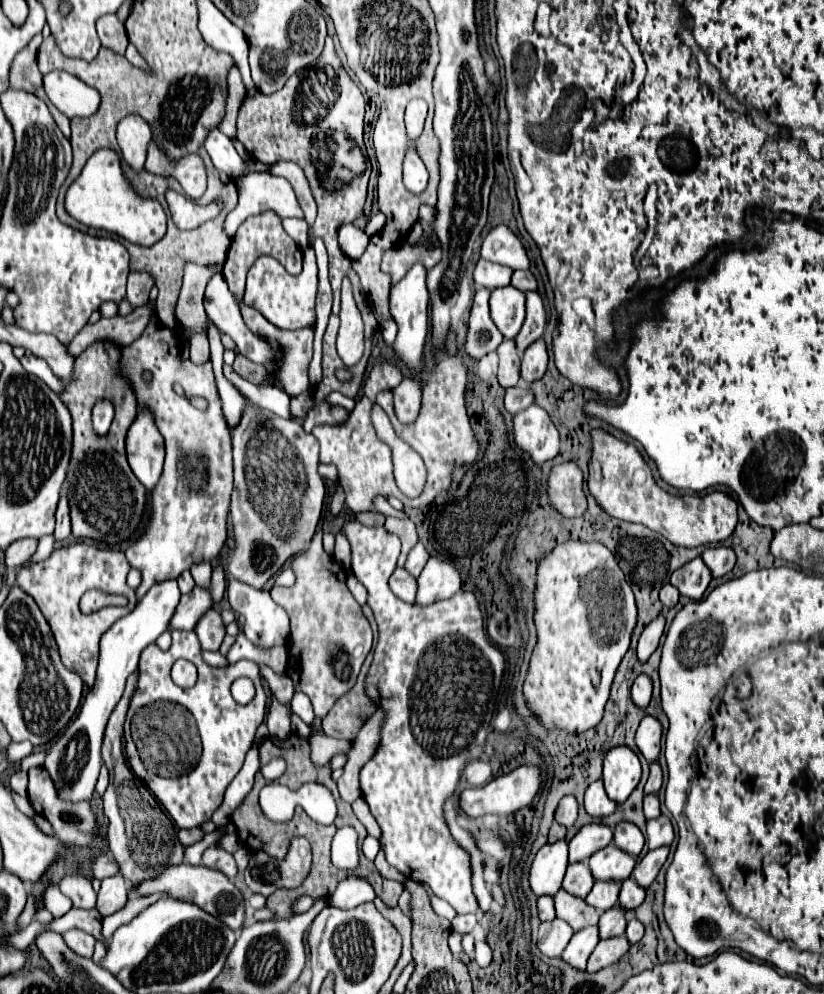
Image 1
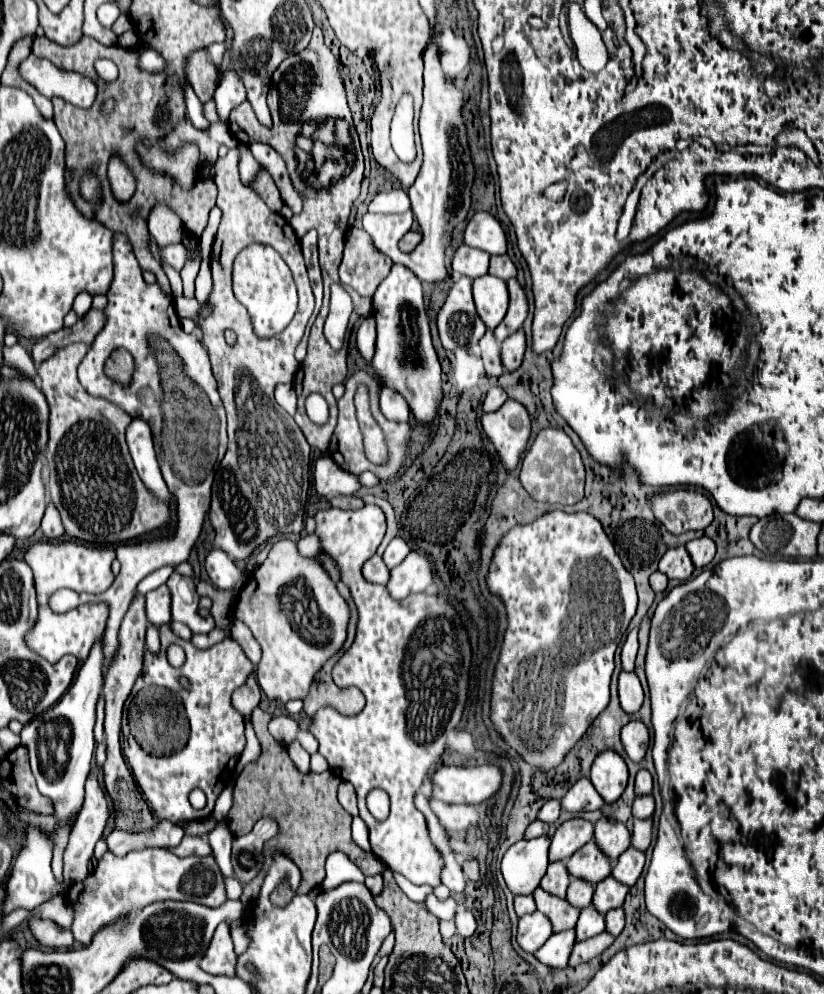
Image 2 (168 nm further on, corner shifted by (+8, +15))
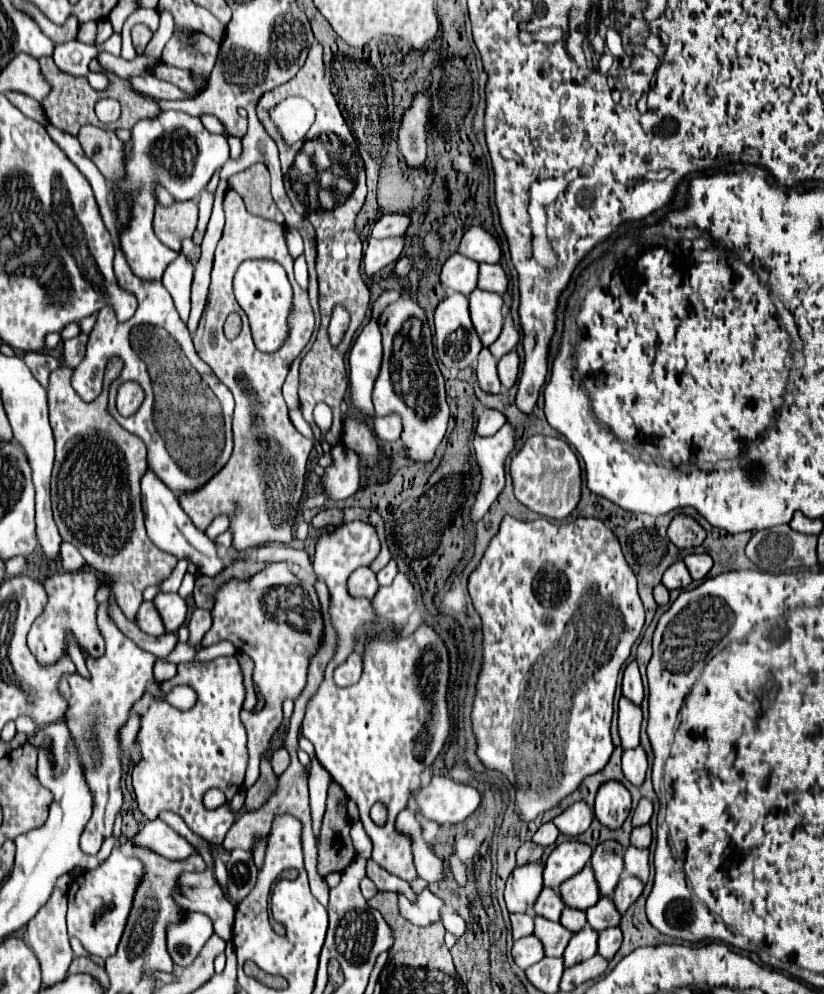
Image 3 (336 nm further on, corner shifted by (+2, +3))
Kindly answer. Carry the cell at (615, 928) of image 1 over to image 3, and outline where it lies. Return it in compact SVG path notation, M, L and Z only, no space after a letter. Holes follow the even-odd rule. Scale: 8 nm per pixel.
M582 928L582 932L576 932L566 950L564 950L564 968L576 966L588 958L592 958L596 954L596 944L598 944L598 932L592 932L592 928Z

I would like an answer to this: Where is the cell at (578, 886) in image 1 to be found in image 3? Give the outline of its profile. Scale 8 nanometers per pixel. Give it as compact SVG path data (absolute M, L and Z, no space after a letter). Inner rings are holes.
M544 888L534 904L534 912L536 916L542 916L546 920L554 920L558 922L560 920L560 914L564 910L564 904L562 904L562 898L558 896L556 890L550 890L550 888Z

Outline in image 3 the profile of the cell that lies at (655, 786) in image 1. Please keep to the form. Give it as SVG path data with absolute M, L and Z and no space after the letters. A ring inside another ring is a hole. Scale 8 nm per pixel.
M642 798L634 816L632 816L632 826L644 826L652 818L652 802L648 798Z

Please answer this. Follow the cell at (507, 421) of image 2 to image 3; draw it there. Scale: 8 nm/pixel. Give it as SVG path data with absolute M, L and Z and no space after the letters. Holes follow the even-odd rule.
M510 424L502 426L496 434L480 438L474 436L472 448L476 456L476 464L480 468L480 486L476 490L476 500L470 508L470 520L478 522L498 494L504 488L504 460L514 450L516 434Z

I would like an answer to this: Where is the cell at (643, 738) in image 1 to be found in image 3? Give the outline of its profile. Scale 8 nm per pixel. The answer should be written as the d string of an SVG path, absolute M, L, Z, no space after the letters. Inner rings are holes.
M642 746L634 750L626 750L622 754L622 772L626 780L632 782L634 786L640 786L644 782L646 768L648 768L648 760L646 760L646 752Z

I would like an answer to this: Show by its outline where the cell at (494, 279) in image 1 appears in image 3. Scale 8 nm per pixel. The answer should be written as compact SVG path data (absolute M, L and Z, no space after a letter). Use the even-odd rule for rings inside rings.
M454 252L440 270L440 284L446 290L456 290L468 296L478 284L478 262Z

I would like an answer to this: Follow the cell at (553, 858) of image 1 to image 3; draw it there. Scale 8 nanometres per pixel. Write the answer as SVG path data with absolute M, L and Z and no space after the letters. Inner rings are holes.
M540 862L526 864L516 868L504 890L504 900L508 912L530 912L534 906L534 900L538 898L542 890L542 870L544 866Z

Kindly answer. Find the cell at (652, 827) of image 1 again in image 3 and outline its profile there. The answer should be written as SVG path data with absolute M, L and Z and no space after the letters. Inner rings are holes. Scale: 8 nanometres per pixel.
M630 846L624 852L624 874L636 876L638 880L648 880L648 850L640 850Z

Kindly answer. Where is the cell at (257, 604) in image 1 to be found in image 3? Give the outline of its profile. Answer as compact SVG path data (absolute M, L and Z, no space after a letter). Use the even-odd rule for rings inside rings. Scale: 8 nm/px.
M152 470L142 476L142 508L146 516L148 536L160 550L170 552L178 560L190 560L206 576L216 576L224 568L224 562L216 556L214 542L192 524L190 516L180 508L176 494Z

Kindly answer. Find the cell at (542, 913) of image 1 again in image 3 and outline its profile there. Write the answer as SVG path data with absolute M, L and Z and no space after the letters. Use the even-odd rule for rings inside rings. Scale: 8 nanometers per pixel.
M510 914L510 922L512 922L514 940L530 936L534 932L534 920L528 914Z

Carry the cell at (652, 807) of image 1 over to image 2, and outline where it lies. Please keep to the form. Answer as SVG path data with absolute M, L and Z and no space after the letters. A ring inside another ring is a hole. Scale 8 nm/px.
M636 796L632 814L634 818L648 818L654 812L654 798L652 796Z

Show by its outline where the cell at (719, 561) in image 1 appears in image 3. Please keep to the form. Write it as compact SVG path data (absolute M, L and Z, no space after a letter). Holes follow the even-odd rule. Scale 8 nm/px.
M690 554L690 556L684 558L684 564L690 570L692 580L702 580L708 574L708 570L712 568L714 562L708 554Z

